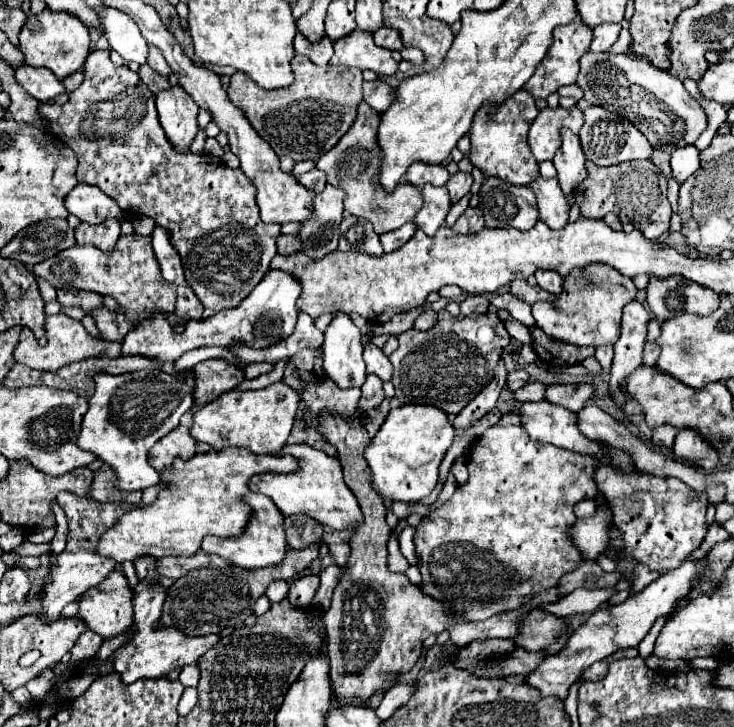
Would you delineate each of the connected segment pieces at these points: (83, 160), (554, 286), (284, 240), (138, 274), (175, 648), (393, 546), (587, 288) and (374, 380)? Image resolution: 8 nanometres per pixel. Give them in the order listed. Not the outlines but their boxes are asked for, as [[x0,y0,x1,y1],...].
[[38,52,280,318],[536,270,562,294],[278,236,300,254],[32,236,176,324],[112,582,220,684],[388,534,408,572],[531,264,638,346],[360,374,384,410]]

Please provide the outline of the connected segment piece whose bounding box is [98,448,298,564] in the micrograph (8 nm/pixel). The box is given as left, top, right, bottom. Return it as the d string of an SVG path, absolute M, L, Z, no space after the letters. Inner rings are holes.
M226 448L226 450L210 450L206 454L196 454L192 460L176 460L172 472L164 472L162 482L172 484L170 488L158 492L158 498L148 504L146 508L136 508L126 512L114 524L114 528L106 530L104 536L100 538L98 544L98 554L114 558L118 564L124 560L134 560L142 554L150 554L154 558L164 558L164 556L194 556L194 552L200 550L202 538L208 534L220 536L220 538L236 538L242 536L246 530L246 524L250 516L254 514L252 508L244 502L244 496L250 492L250 476L256 474L266 474L266 472L294 472L298 468L298 462L294 456L258 456L246 448Z

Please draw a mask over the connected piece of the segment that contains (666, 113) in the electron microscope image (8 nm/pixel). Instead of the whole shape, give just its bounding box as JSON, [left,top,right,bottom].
[576,52,706,154]

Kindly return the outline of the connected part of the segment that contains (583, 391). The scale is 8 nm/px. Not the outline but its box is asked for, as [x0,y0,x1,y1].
[546,384,594,412]

